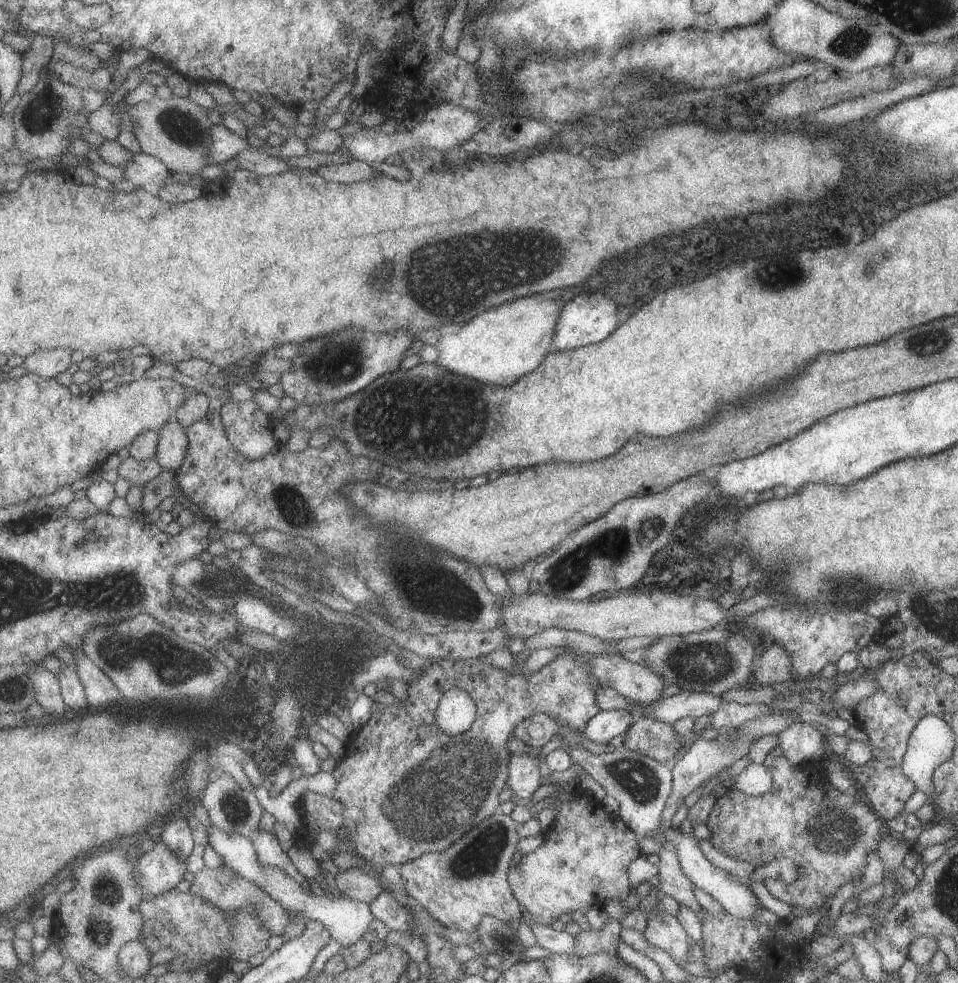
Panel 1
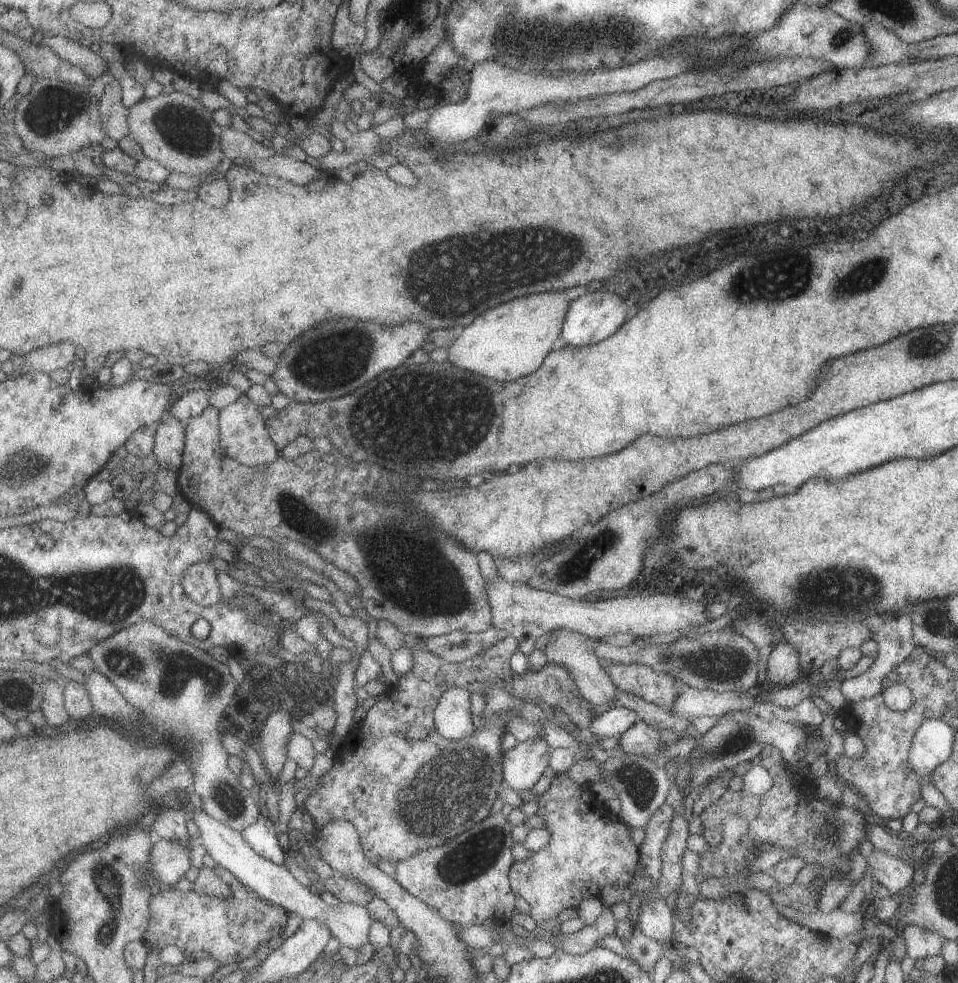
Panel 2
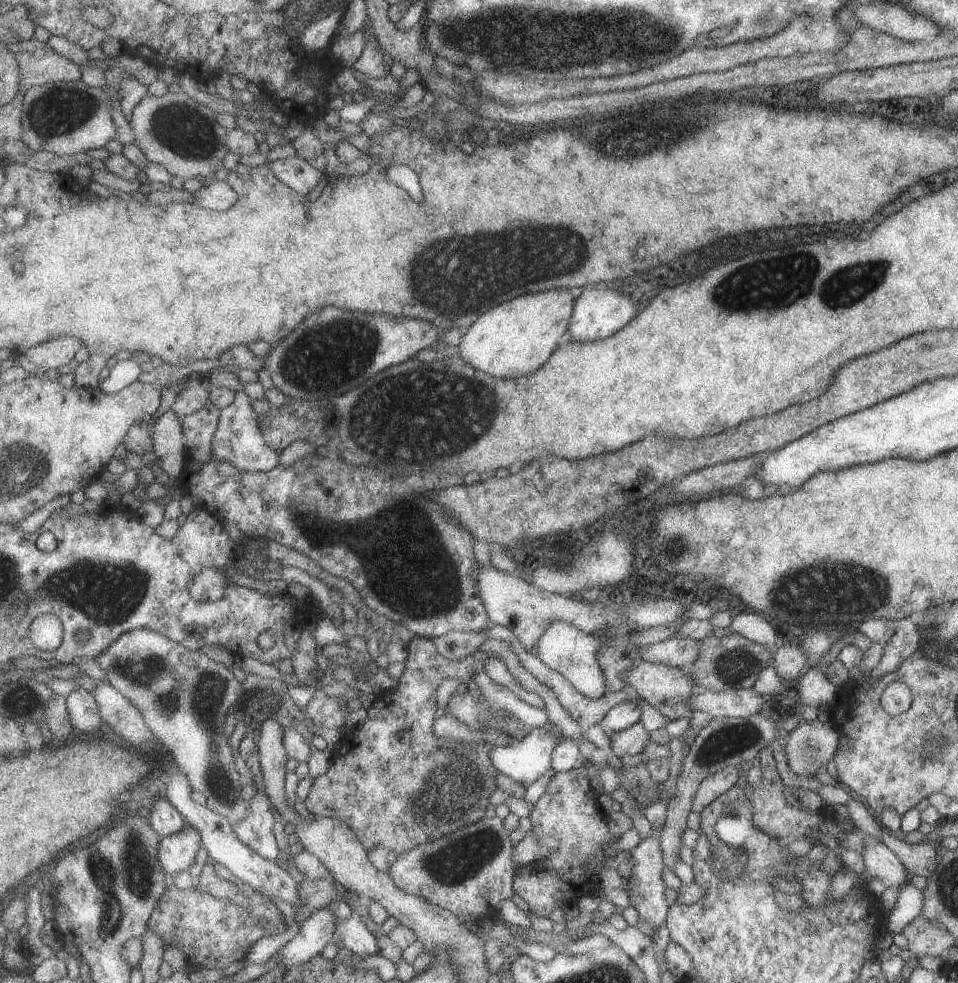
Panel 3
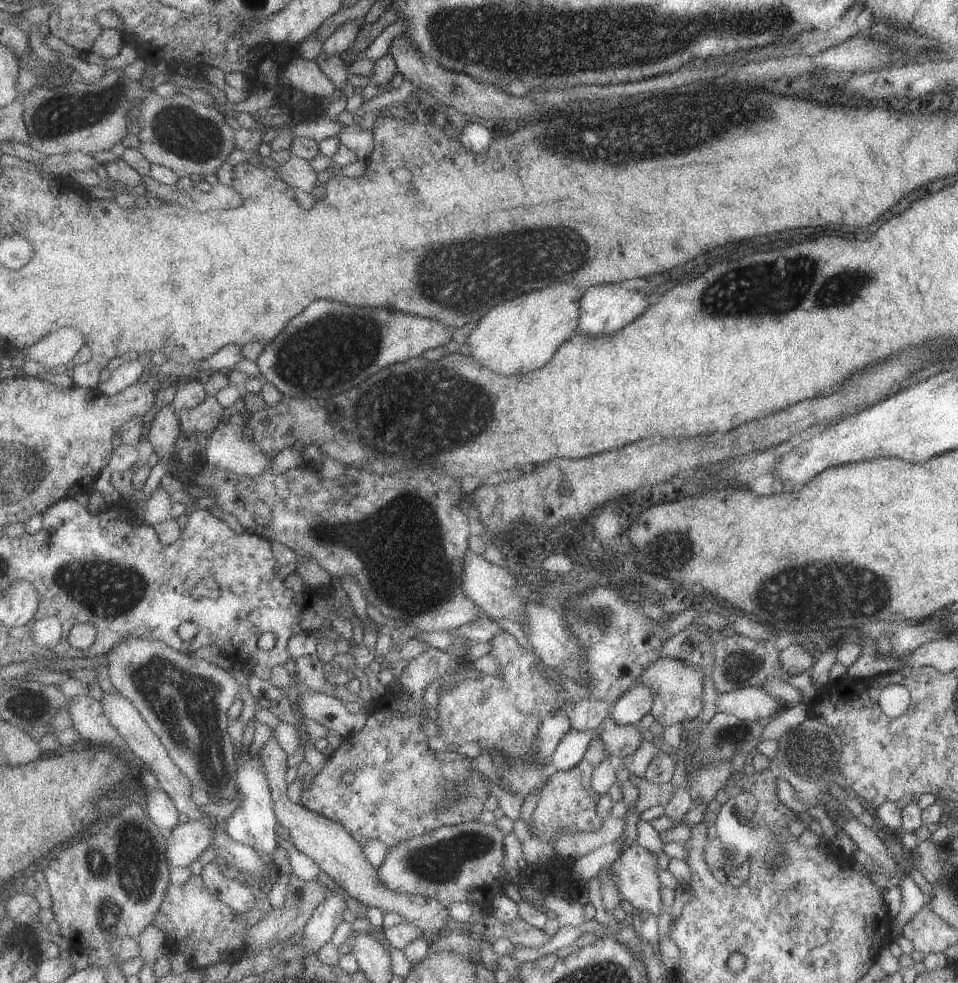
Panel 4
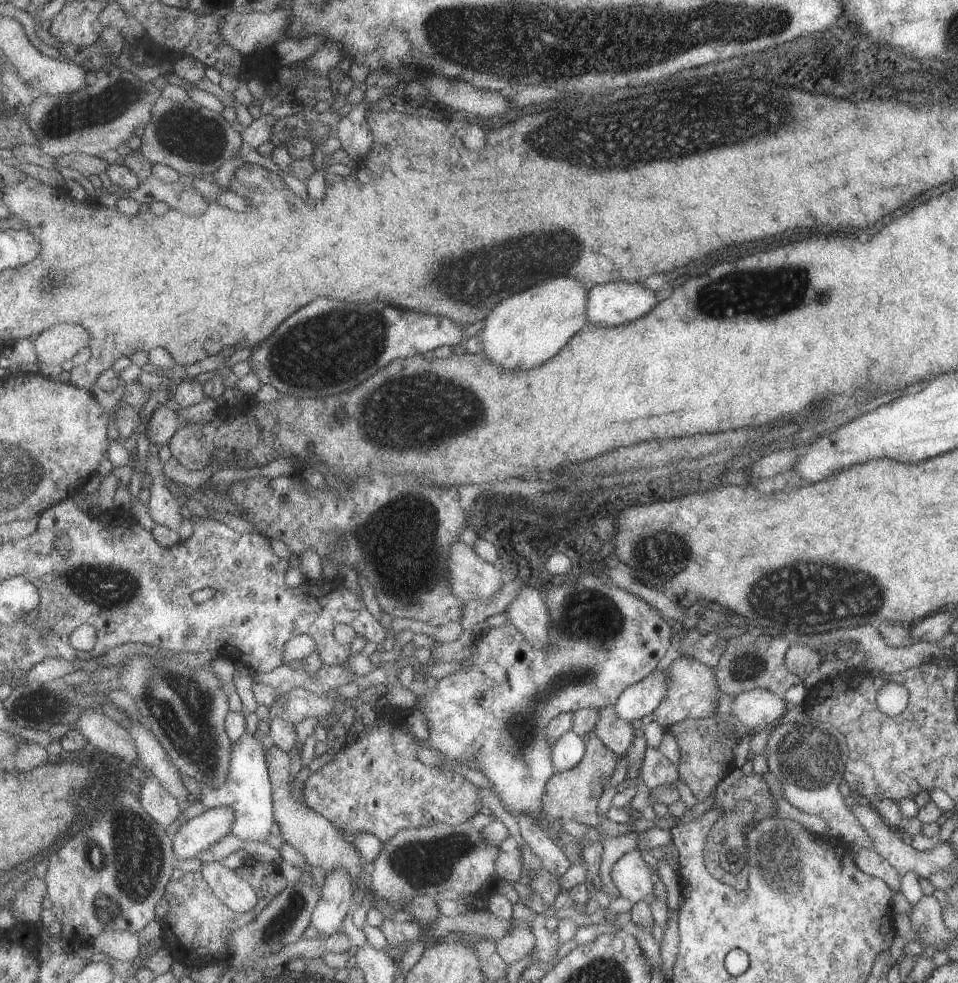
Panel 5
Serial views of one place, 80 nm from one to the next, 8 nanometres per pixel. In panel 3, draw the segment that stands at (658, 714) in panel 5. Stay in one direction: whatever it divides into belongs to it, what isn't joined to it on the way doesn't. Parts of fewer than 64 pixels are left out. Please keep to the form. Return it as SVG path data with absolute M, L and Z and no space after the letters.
M639 662L626 673L626 684L635 690L641 700L660 712L667 721L691 718L692 708L688 706L688 697L696 685L692 683L692 676L685 669L661 663Z

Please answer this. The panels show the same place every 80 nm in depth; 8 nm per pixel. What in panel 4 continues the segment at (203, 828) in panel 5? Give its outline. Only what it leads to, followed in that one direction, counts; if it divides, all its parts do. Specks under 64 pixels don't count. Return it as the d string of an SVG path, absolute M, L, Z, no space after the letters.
M207 817L190 819L175 827L167 838L167 856L171 868L190 867L212 845L213 839L212 822Z

